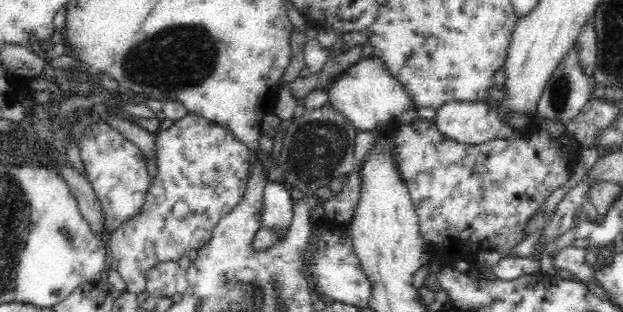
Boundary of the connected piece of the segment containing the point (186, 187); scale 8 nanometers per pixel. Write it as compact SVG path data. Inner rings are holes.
M193 113L165 123L163 128L156 132L155 137L158 175L150 183L145 203L138 216L118 227L111 233L108 241L111 250L110 268L120 273L127 284L127 292L136 295L146 290L147 272L151 267L155 267L155 264L171 260L178 262L181 257L189 256L193 249L200 250L209 243L217 222L242 200L248 186L248 175L254 156L247 145L234 136L234 132ZM177 201L183 201L189 207L189 213L181 215L181 219L173 216L173 205Z

